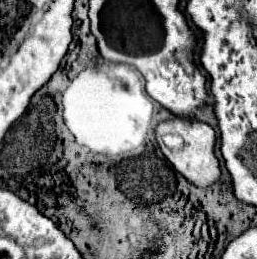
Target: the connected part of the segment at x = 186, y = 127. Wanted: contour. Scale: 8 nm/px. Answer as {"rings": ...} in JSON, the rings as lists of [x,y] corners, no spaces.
{"rings":[[[174,117],[170,121],[162,121],[156,127],[156,139],[158,139],[158,145],[160,145],[162,153],[166,155],[166,159],[192,185],[196,185],[200,189],[208,189],[214,183],[218,183],[218,179],[220,179],[220,161],[218,161],[216,153],[214,153],[216,133],[214,133],[214,129],[210,125],[206,125],[206,123],[198,121],[198,119]]]}

